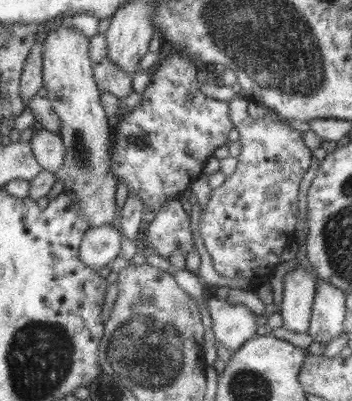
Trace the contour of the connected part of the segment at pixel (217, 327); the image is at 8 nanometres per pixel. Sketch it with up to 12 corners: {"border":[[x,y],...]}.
{"border":[[207,298],[215,341],[233,353],[254,337],[253,312]]}

